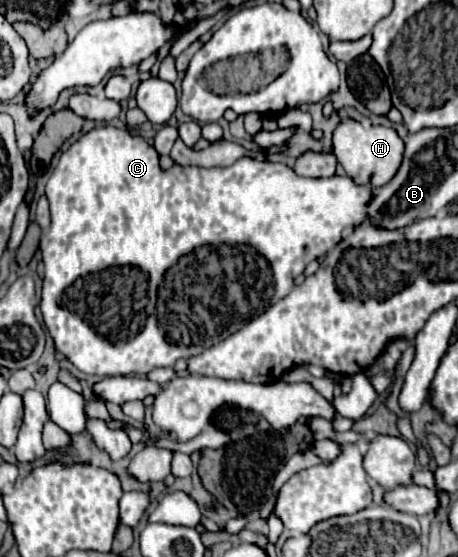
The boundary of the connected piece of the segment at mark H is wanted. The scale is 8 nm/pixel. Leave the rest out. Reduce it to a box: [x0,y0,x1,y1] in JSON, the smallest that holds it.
[332,118,404,186]

